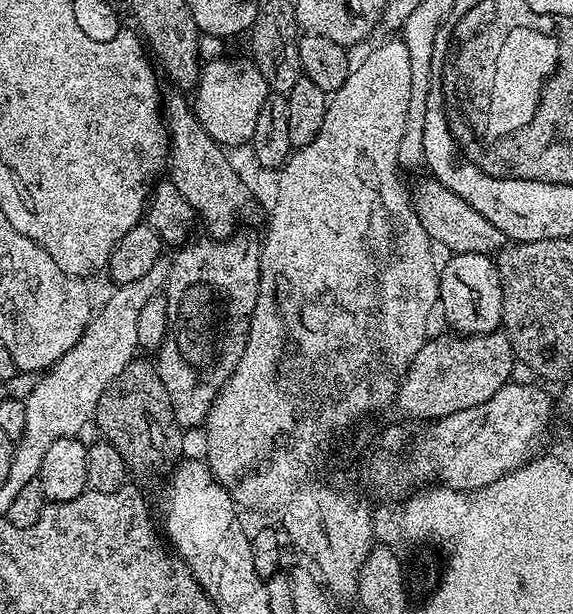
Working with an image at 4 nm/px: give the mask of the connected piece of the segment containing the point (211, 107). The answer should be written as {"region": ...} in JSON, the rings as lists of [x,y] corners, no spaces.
{"region":[[[212,59],[203,64],[200,69],[200,79],[194,88],[194,110],[202,129],[210,133],[215,143],[219,143],[225,149],[251,144],[254,137],[254,129],[258,125],[258,113],[262,109],[262,101],[268,96],[268,82],[262,77],[255,62],[243,63],[240,59]]]}

